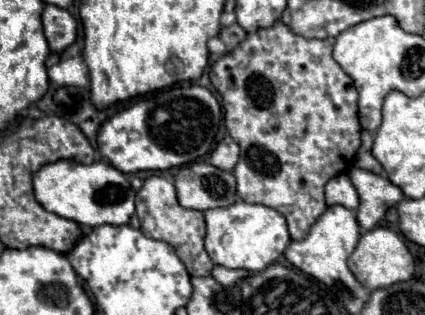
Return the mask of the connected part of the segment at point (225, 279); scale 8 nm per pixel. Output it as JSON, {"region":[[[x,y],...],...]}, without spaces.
{"region":[[[216,266],[212,270],[212,276],[224,286],[232,286],[238,280],[244,280],[248,276],[248,272],[246,270],[230,270],[230,268],[224,268],[224,266]]]}

